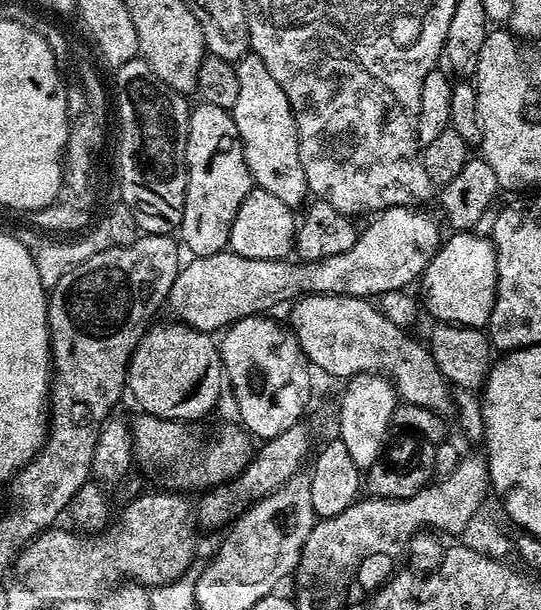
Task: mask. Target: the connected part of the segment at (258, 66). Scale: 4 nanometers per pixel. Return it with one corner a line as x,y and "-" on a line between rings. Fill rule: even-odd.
249,54
235,61
235,65
238,102
234,102
230,111
244,143
246,166
255,187
274,194
274,198
286,202
288,208
299,209
309,199
310,193
302,162
298,158
298,126
294,122
290,102
282,86
278,86
270,70
266,70
266,62
262,62
262,58

